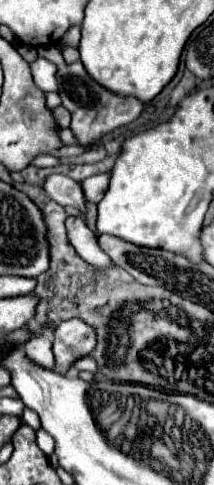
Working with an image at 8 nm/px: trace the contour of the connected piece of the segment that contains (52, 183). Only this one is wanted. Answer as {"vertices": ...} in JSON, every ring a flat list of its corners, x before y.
{"vertices":[[49,174,43,182,43,190,61,206,73,206,79,212,85,212,83,190,77,180,63,174]]}

